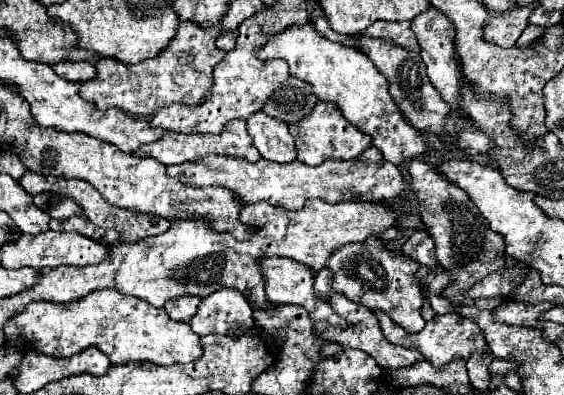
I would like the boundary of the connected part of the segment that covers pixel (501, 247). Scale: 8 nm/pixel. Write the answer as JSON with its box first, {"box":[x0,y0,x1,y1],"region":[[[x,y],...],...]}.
{"box":[409,161,505,309],"region":[[[409,161],[409,175],[411,175],[411,191],[413,197],[419,199],[421,207],[421,219],[429,227],[431,237],[435,239],[437,249],[437,261],[439,265],[453,277],[453,281],[441,291],[445,299],[451,301],[453,309],[457,305],[475,305],[481,309],[491,309],[497,305],[497,299],[465,299],[465,291],[479,283],[487,273],[499,271],[505,265],[505,239],[503,235],[489,229],[487,219],[479,213],[479,209],[471,203],[469,195],[465,195],[463,189],[449,183],[445,177],[441,177],[433,167],[429,167],[423,161]]]}

